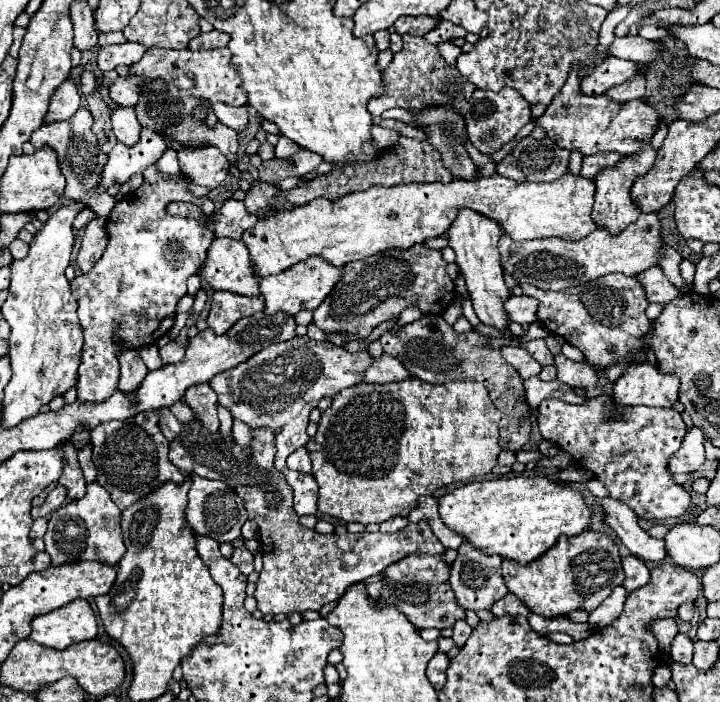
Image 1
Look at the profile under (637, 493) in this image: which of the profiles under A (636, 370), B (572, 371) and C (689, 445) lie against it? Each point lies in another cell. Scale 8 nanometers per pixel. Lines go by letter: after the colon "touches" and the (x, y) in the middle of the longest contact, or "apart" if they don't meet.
A: touches (647, 405)
B: touches (596, 396)
C: touches (674, 453)

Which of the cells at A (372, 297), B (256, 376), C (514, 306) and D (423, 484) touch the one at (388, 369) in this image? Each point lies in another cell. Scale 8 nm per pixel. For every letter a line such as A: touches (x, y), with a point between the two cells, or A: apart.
A: apart
B: touches (365, 369)
C: apart
D: touches (386, 383)

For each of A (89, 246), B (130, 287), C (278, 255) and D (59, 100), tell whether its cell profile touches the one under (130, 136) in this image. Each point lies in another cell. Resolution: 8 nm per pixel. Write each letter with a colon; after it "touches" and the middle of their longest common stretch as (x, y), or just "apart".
A: apart
B: apart
C: apart
D: apart

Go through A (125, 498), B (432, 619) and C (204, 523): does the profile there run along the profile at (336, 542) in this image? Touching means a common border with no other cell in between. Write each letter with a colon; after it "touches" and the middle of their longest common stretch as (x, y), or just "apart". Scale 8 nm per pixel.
A: touches (172, 462)
B: touches (413, 554)
C: touches (227, 486)

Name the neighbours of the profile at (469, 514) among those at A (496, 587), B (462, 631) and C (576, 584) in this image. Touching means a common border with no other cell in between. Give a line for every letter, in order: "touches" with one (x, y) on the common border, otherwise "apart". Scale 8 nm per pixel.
A: touches (480, 550)
B: apart
C: touches (545, 551)

